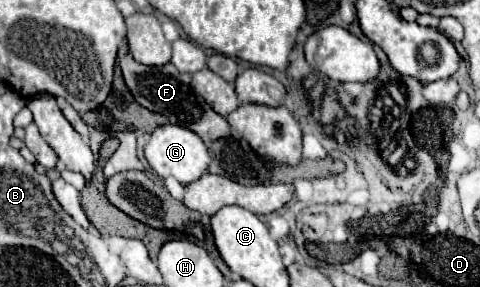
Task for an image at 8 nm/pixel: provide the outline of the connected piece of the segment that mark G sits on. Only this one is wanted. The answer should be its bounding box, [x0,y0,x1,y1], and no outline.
[145,125,209,183]

